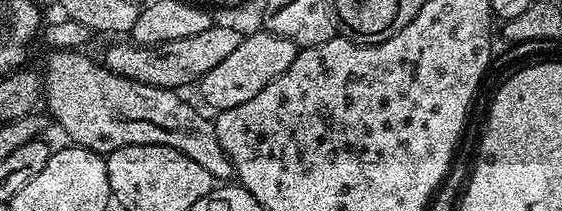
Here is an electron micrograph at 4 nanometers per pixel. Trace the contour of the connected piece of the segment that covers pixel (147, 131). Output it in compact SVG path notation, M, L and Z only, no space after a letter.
M71 50L71 51L51 51L49 53L50 61L47 62L46 68L44 67L44 108L46 104L45 111L48 113L49 119L54 120L59 124L60 127L66 131L66 136L71 145L87 148L93 152L99 154L109 154L120 150L124 146L136 146L137 144L159 144L160 146L172 146L176 150L180 150L180 154L188 154L188 158L192 158L192 162L200 162L200 166L204 166L204 170L208 170L208 174L214 176L215 181L226 182L234 176L234 168L230 165L230 159L228 154L224 154L224 150L220 146L220 138L216 138L216 130L214 129L214 121L205 111L197 112L188 101L182 97L177 91L168 88L157 88L151 84L145 84L144 82L136 82L135 80L129 80L124 78L120 74L116 74L111 68L106 67L105 63L99 62L98 64L94 60L89 60L81 51Z

